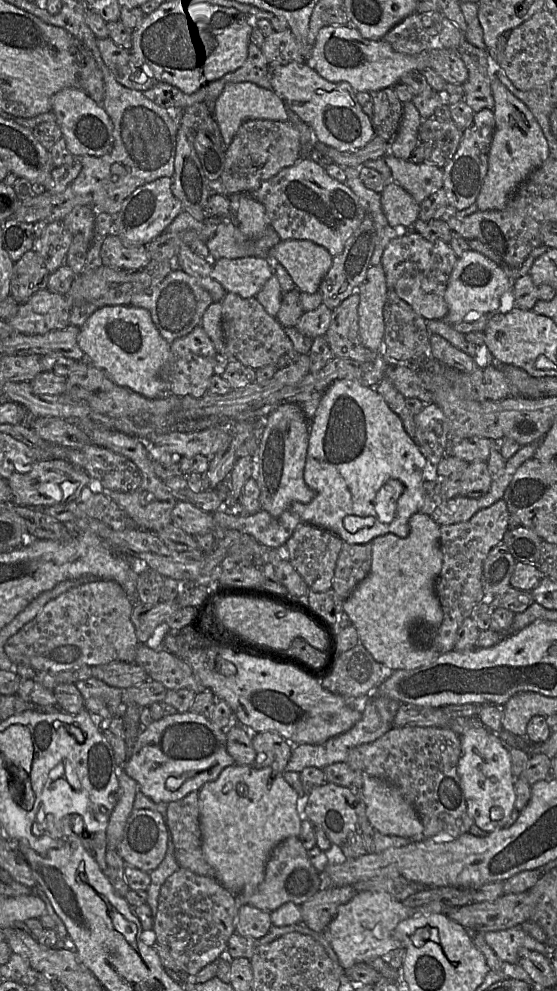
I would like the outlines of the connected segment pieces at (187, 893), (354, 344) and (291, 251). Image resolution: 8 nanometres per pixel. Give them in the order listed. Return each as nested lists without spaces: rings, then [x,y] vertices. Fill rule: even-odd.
[[[179,868],[160,888],[153,926],[156,941],[171,955],[179,969],[195,975],[224,956],[228,940],[235,933],[240,905],[236,895],[215,878]]]
[[[354,293],[343,300],[333,311],[325,338],[336,357],[358,362],[372,362],[380,356],[380,351],[366,348],[359,336],[358,305],[359,295]]]
[[[282,240],[271,249],[268,258],[276,259],[284,267],[300,292],[310,294],[319,291],[320,284],[333,261],[333,256],[324,247],[309,240]]]

